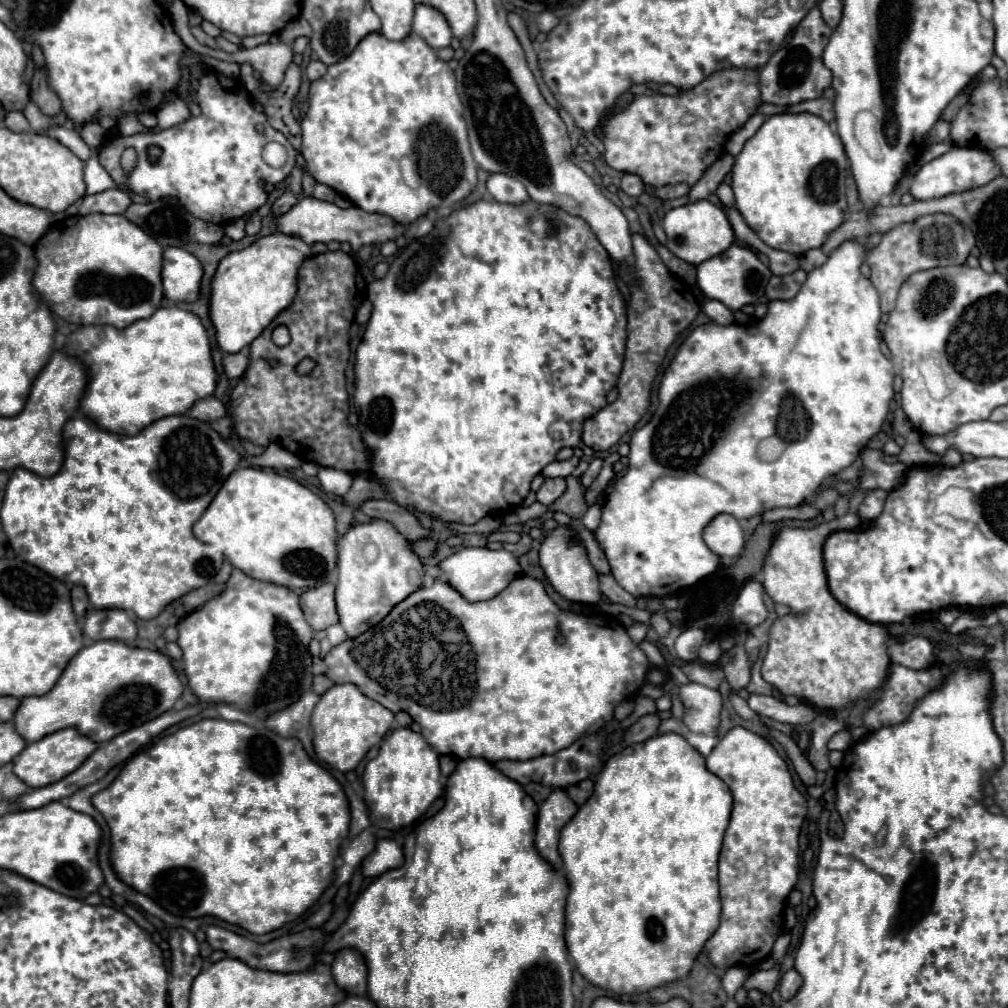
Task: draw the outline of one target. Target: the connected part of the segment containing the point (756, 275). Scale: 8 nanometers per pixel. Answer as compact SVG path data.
M740 245L728 247L724 253L712 259L706 259L704 263L696 267L696 271L696 283L704 291L704 295L708 299L716 299L724 303L732 311L738 311L744 305L758 301L764 295L764 289L772 275L770 269L758 259L756 252L747 247L740 247Z

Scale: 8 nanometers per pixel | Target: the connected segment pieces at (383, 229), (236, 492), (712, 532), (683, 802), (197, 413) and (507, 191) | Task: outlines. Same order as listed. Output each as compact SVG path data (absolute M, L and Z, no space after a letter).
M304 197L300 199L288 213L284 213L278 219L278 231L286 233L286 235L294 235L300 237L304 243L312 245L316 241L328 243L328 241L348 241L354 249L360 249L362 245L376 245L376 243L386 243L392 241L396 237L400 237L406 231L406 225L402 223L392 223L394 219L390 219L388 215L378 215L378 213L368 213L356 205L348 207L348 209L340 209L334 203L328 201L320 201L314 197Z
M236 467L222 483L220 491L194 523L194 535L208 545L222 549L232 567L240 569L252 579L292 587L316 587L336 567L336 521L332 509L310 489L298 481L254 467Z
M716 515L704 529L704 543L718 557L738 557L744 547L744 533L732 515Z
M678 733L654 735L606 761L594 779L592 797L562 827L558 845L568 881L566 945L590 983L630 995L690 973L696 955L720 921L718 861L730 811L728 785L706 769L704 757Z
M210 395L206 399L196 401L190 407L188 415L194 417L194 419L198 419L198 421L214 421L214 419L226 415L226 407L224 407L224 403L220 399L216 399L214 395Z
M502 173L490 175L486 187L488 187L488 193L498 203L522 205L522 203L528 203L530 201L530 195L526 193L526 187L520 181L514 181L514 177L506 177Z

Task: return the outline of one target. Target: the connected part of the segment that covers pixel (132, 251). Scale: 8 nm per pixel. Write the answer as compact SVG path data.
M74 215L64 221L54 223L42 239L34 245L36 251L36 271L32 285L40 293L42 301L58 317L76 323L76 325L112 325L124 329L126 325L150 317L162 303L162 247L138 229L132 221L126 221L124 215Z

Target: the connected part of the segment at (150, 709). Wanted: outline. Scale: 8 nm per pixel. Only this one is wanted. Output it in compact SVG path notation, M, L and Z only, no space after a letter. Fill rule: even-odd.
M96 641L72 657L52 691L42 697L20 699L12 721L16 733L28 743L66 727L74 727L94 743L106 743L132 727L160 717L174 707L180 695L182 683L168 655L120 641Z

